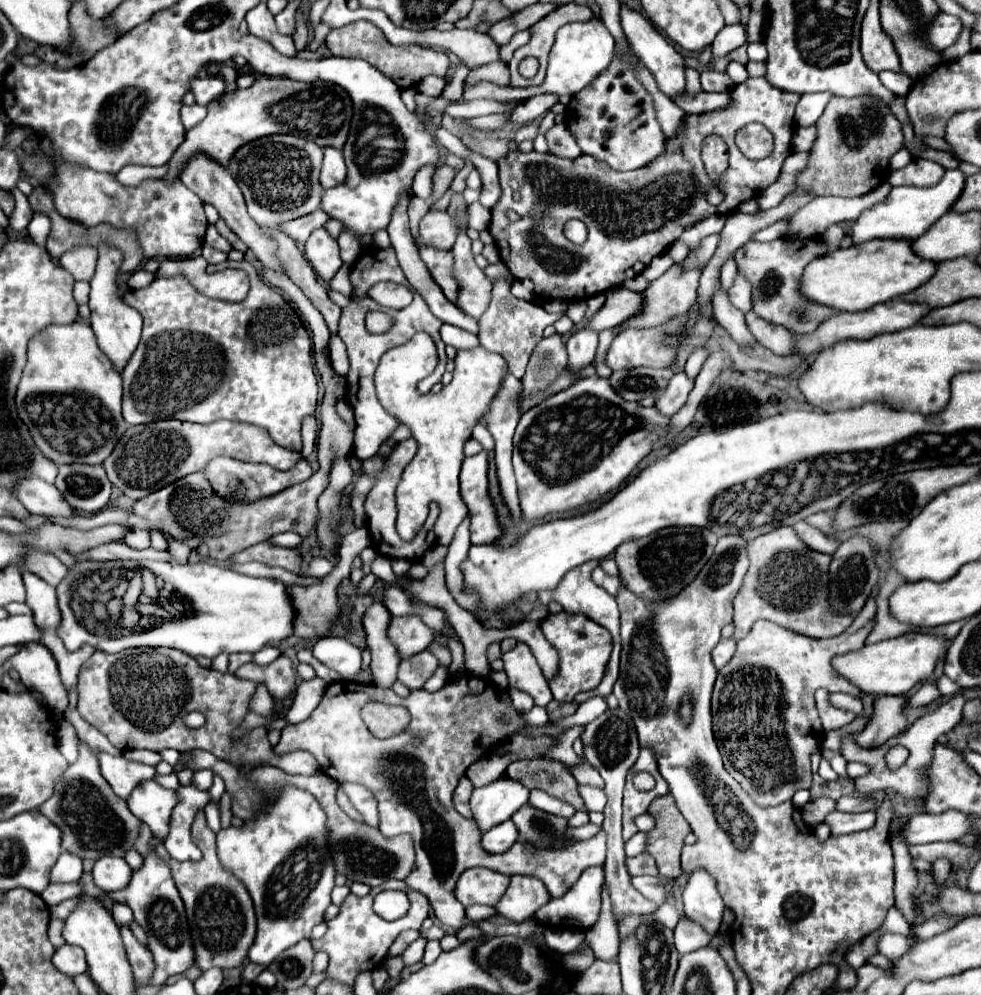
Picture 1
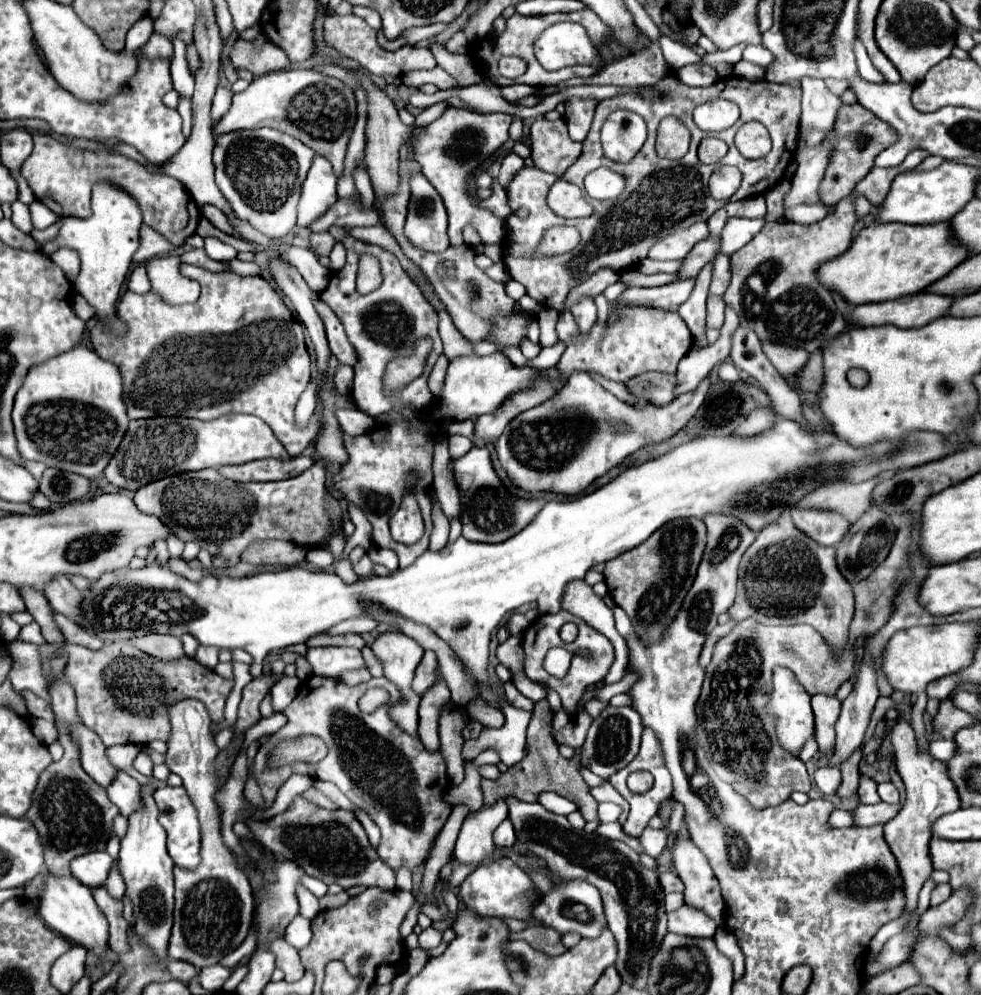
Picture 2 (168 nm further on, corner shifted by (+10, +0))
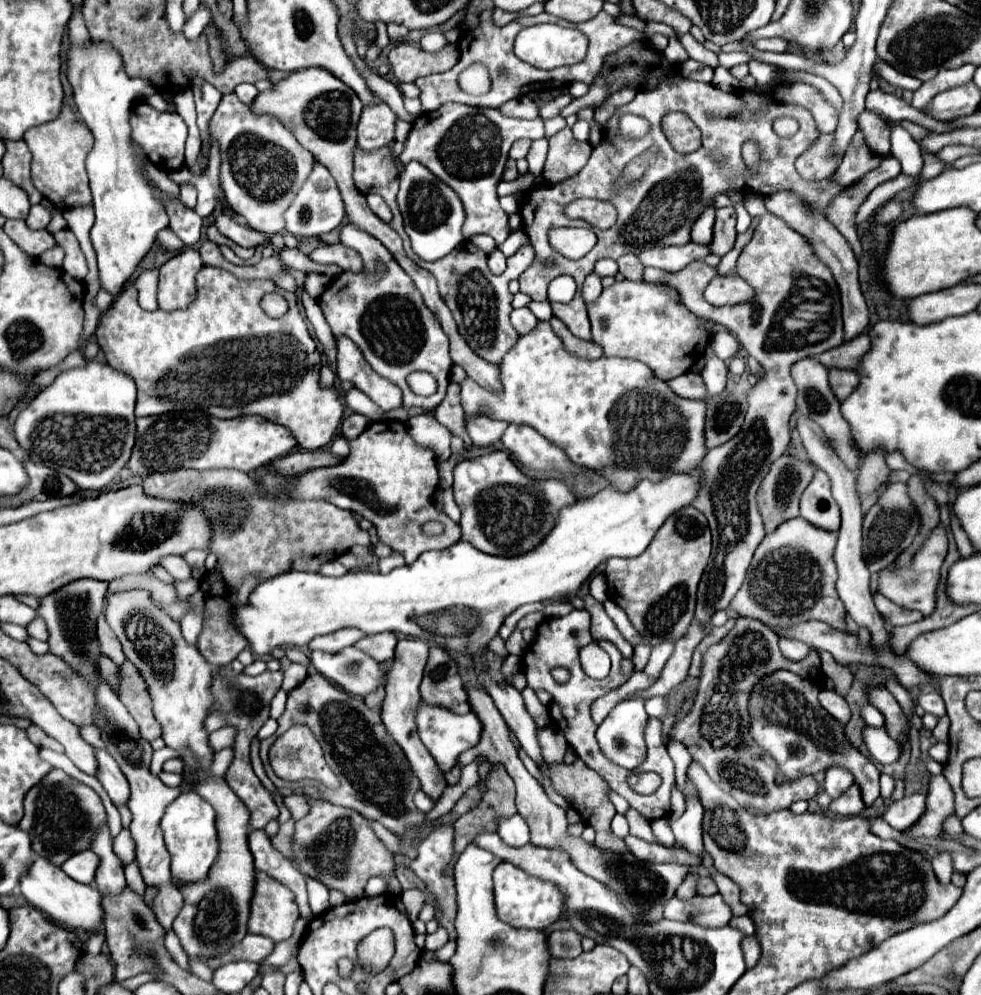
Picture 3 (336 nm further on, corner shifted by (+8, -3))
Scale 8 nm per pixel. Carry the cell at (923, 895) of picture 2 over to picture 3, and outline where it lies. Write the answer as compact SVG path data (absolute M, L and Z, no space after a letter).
M941 852L939 858L935 858L935 860L931 862L931 866L933 866L933 872L935 872L935 876L937 876L937 882L939 882L941 886L949 884L951 874L953 874L953 866L951 866L951 862L949 862L949 854L947 854L947 852Z

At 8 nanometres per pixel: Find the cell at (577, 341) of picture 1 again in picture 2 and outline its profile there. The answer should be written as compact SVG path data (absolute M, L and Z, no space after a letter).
M581 297L581 299L571 307L571 313L573 313L573 317L575 317L581 333L587 333L587 331L593 327L595 319L597 319L597 307L595 307L593 297Z

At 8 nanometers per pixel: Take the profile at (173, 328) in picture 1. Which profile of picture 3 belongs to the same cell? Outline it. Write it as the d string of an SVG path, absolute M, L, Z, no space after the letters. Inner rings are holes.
M203 266L197 272L195 302L185 310L175 312L147 312L139 308L137 290L129 286L101 314L95 338L107 364L125 370L135 380L135 416L159 416L175 410L199 410L213 414L215 418L255 414L289 428L301 450L319 450L333 440L345 410L335 388L319 386L321 354L299 314L295 294L277 288L271 280L239 280L225 270ZM273 292L281 294L289 304L283 318L269 318L261 308L261 298Z

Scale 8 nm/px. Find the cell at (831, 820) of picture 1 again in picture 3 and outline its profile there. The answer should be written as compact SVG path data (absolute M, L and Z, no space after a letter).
M925 794L903 796L901 800L889 804L889 808L883 814L883 820L895 830L907 830L913 822L917 822L917 816L923 814L923 806Z

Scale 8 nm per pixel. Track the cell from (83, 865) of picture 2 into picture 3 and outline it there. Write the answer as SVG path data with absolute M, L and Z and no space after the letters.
M83 850L81 854L73 854L73 858L69 858L69 862L65 862L65 866L61 866L61 868L73 880L77 880L81 884L93 884L99 864L101 864L101 860L93 850Z

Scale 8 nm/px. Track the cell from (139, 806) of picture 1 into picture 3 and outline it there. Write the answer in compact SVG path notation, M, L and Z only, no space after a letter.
M95 750L95 754L97 754L97 760L99 760L97 780L103 784L103 788L107 790L107 794L111 798L111 802L117 808L125 806L129 802L129 794L131 794L125 774L121 772L117 762L105 750Z

